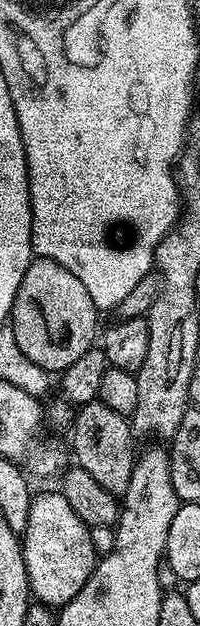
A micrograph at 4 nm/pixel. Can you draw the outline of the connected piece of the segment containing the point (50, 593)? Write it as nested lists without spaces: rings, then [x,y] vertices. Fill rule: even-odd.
[[[61,492],[45,493],[42,497],[34,496],[27,515],[27,527],[23,534],[21,553],[25,556],[32,596],[40,604],[50,607],[63,606],[71,599],[75,599],[75,595],[79,595],[85,584],[93,578],[99,554],[91,543],[89,528],[90,526],[83,523],[83,519],[79,519],[79,515],[75,515],[75,511],[71,511],[71,503],[67,503],[67,499]]]

